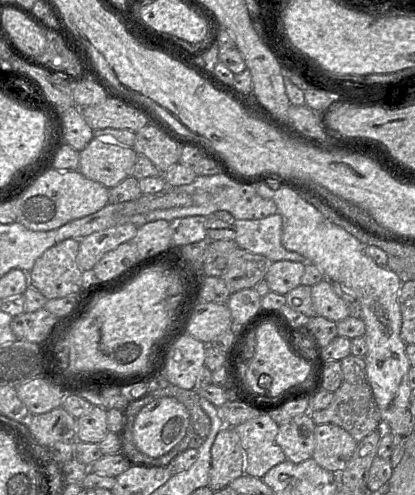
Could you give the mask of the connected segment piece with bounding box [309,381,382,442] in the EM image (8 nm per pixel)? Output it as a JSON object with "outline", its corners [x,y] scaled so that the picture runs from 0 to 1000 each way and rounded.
{"outline":[[[829,770],[802,794],[802,808],[788,824],[747,828],[745,834],[761,859],[819,861],[860,893],[920,865],[916,834],[887,772]]]}

